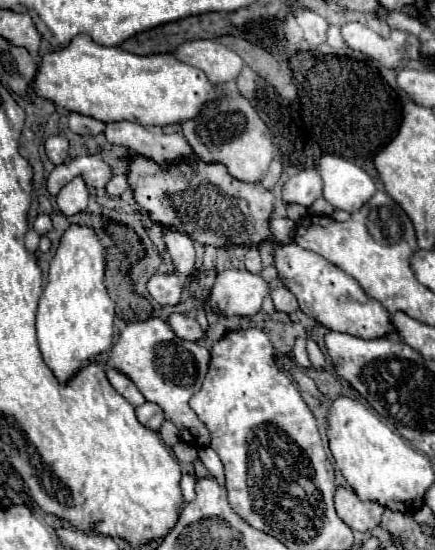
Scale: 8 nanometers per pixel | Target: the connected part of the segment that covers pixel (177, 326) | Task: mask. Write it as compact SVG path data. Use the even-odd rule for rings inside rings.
M173 313L169 317L169 325L175 331L175 335L181 337L181 339L185 339L185 341L199 341L199 339L207 337L207 331L203 331L201 325L195 319L183 317L179 313Z

